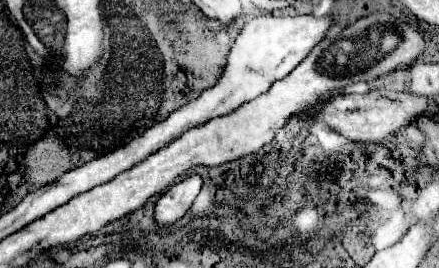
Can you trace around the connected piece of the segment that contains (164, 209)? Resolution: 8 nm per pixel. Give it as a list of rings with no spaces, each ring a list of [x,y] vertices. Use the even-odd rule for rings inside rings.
[[[189,175],[169,187],[169,191],[165,191],[155,203],[155,221],[175,223],[177,219],[181,219],[201,191],[201,185],[203,181],[199,175]]]

